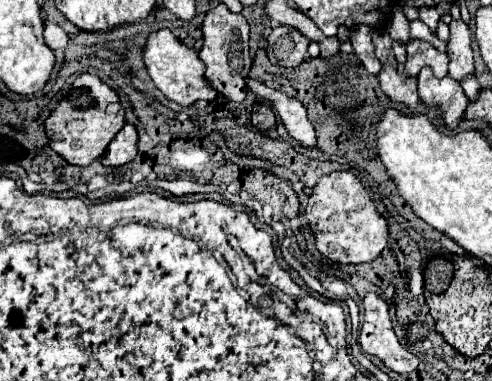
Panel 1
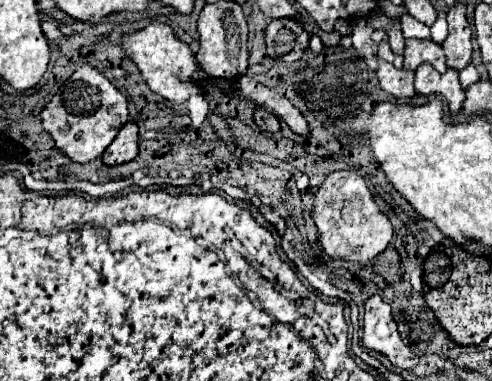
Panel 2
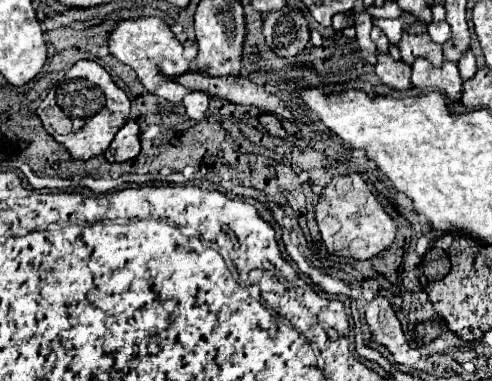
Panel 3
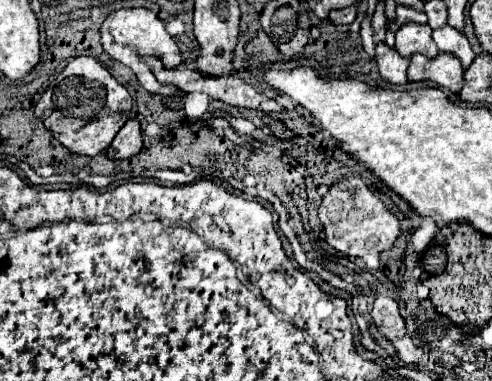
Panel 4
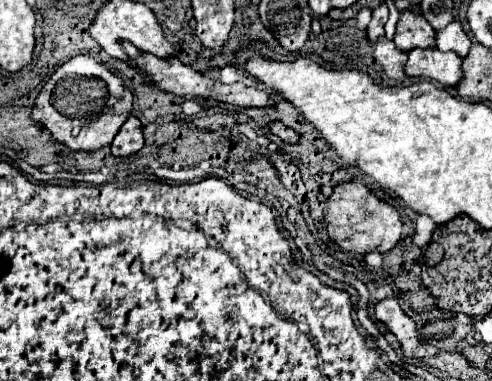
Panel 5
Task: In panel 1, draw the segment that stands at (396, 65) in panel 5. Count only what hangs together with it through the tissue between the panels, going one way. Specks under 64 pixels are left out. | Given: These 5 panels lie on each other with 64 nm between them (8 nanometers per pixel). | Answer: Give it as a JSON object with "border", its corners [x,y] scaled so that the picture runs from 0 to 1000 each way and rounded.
{"border":[[[780,168],[772,194],[772,231],[776,241],[801,262],[801,268],[817,268],[829,278],[846,278],[850,273],[850,241],[846,241],[846,205],[833,205],[825,194],[813,194],[801,173]]]}

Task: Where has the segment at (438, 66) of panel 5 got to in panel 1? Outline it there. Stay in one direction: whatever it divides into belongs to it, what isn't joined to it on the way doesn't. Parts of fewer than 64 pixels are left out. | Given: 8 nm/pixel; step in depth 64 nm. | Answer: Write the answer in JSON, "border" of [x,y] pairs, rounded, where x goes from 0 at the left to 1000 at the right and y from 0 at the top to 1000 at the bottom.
{"border":[[[858,178],[850,194],[850,247],[854,262],[898,289],[898,310],[911,336],[927,336],[943,283],[951,278],[951,252],[943,247],[931,210],[915,199],[886,205],[874,178]]]}

